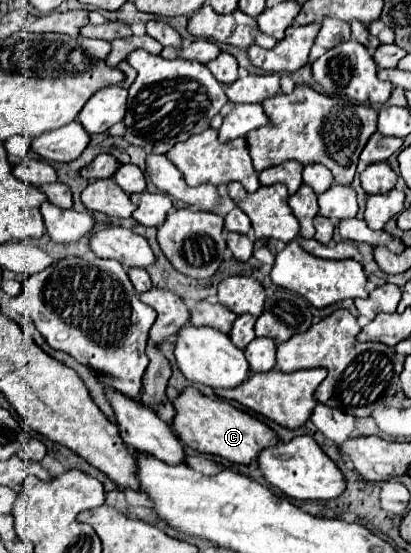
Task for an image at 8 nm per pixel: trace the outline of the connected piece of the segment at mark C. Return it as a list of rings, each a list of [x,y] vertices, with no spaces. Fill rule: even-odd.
[[[193,387],[185,389],[175,399],[173,427],[175,427],[177,435],[179,435],[179,439],[187,447],[191,447],[191,449],[195,449],[199,453],[219,455],[219,457],[223,457],[223,459],[227,459],[231,463],[237,463],[237,465],[251,465],[253,461],[257,461],[259,451],[279,445],[277,433],[271,431],[265,423],[261,423],[259,419],[251,417],[245,411],[235,409],[227,401],[209,399],[209,397],[201,395]]]

